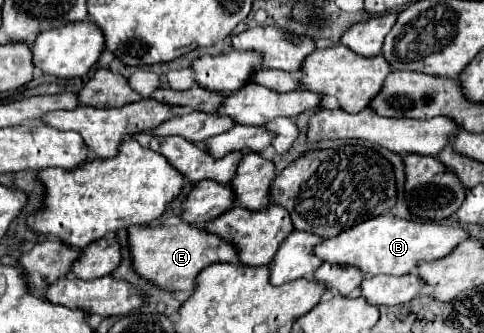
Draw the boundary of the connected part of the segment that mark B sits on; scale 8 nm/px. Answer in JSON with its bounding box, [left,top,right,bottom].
[314,215,468,277]

